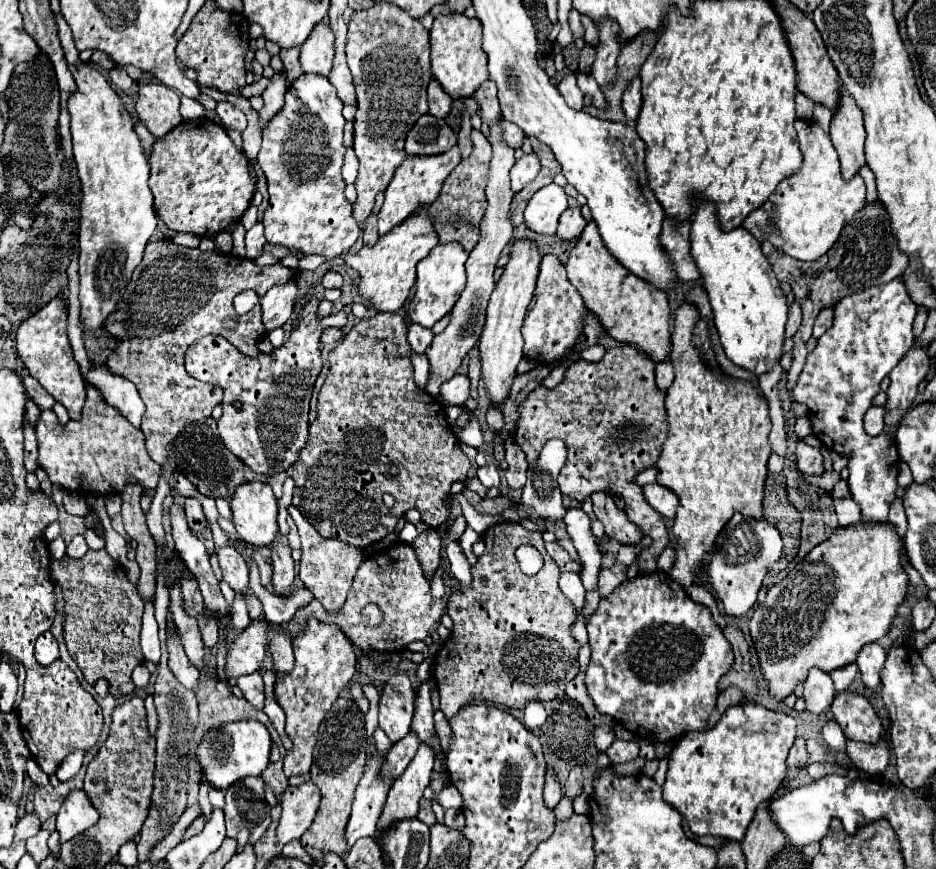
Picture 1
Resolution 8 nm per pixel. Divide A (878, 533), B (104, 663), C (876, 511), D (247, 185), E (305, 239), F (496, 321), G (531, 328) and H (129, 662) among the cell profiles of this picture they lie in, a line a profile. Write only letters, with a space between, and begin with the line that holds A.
A
B H
C
D
E
F
G

